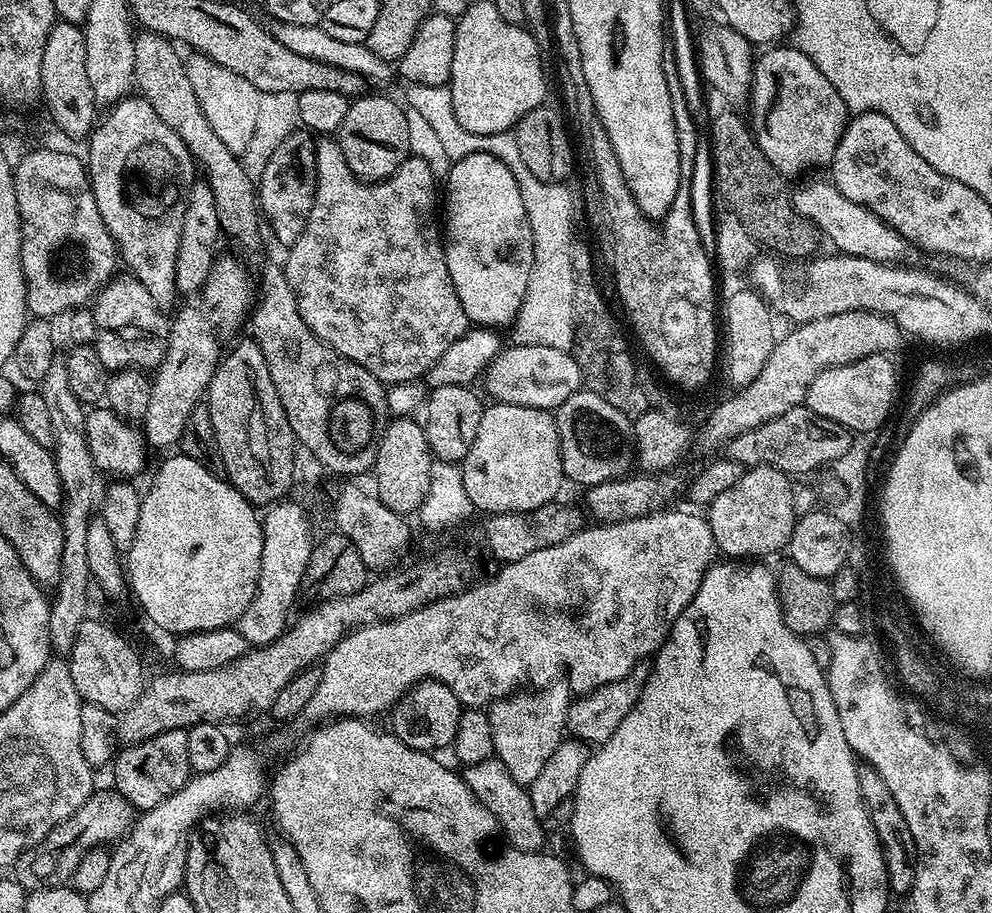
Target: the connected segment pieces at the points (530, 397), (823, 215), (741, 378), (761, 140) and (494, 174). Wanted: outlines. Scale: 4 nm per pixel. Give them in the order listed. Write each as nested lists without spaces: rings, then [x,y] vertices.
[[[514,344],[511,346],[512,348],[508,349],[507,347],[503,352],[495,357],[492,363],[489,364],[489,368],[486,373],[486,381],[488,380],[488,392],[492,396],[490,397],[491,399],[494,399],[495,401],[503,404],[530,406],[531,409],[542,409],[544,411],[552,412],[557,408],[560,408],[562,402],[566,401],[567,398],[570,398],[570,395],[581,389],[581,386],[583,385],[583,380],[581,378],[581,368],[578,366],[575,357],[572,356],[569,351],[542,345],[519,346]]]
[[[827,179],[812,180],[804,184],[800,189],[791,193],[792,205],[811,224],[816,225],[821,233],[833,244],[837,253],[848,256],[857,256],[876,260],[879,263],[893,265],[900,262],[904,255],[910,251],[907,240],[902,239],[890,225],[882,222],[870,210],[858,206],[858,202],[850,202],[846,194],[839,192]]]
[[[751,287],[740,288],[728,296],[728,301],[722,304],[722,368],[728,371],[728,380],[733,389],[745,388],[766,366],[766,358],[770,358],[770,350],[778,339],[777,333],[772,333],[773,309],[767,300]]]
[[[772,46],[755,57],[752,65],[752,95],[750,97],[750,105],[752,104],[752,122],[750,118],[750,132],[758,138],[758,143],[762,154],[766,154],[766,158],[770,162],[770,166],[774,166],[774,170],[778,170],[781,176],[791,178],[799,172],[808,172],[811,168],[820,168],[831,165],[834,154],[838,150],[838,142],[842,138],[845,128],[848,126],[850,113],[845,97],[840,97],[841,89],[830,82],[830,78],[826,78],[826,74],[822,74],[822,70],[818,70],[818,66],[814,66],[814,62],[806,54],[802,54],[794,46],[788,48],[780,48],[784,46]]]
[[[470,154],[470,158],[455,161],[448,172],[446,183],[448,183],[448,224],[446,220],[446,235],[443,237],[444,257],[446,258],[446,266],[450,270],[450,278],[454,282],[454,290],[473,325],[511,325],[519,314],[519,308],[523,306],[527,282],[534,262],[534,242],[532,241],[530,222],[527,220],[526,209],[523,206],[522,194],[519,193],[519,183],[515,181],[514,174],[507,168],[506,163],[498,162],[498,158],[494,158],[490,154]]]

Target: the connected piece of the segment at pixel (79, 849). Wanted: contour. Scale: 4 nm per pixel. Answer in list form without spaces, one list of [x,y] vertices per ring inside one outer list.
[[[115,790],[97,791],[73,816],[66,818],[66,822],[54,826],[54,830],[50,830],[50,834],[42,843],[28,849],[20,857],[19,883],[28,890],[67,885],[72,879],[74,870],[78,870],[78,862],[82,862],[82,858],[91,848],[111,845],[111,840],[113,842],[123,840],[133,823],[134,809],[126,798],[122,798]]]

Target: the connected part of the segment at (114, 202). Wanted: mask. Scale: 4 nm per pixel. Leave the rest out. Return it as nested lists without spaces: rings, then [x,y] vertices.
[[[129,94],[105,112],[90,133],[86,155],[98,214],[102,214],[123,263],[128,263],[127,271],[146,286],[153,305],[168,314],[177,307],[176,259],[186,197],[194,183],[194,159],[178,134],[158,118],[142,95]]]

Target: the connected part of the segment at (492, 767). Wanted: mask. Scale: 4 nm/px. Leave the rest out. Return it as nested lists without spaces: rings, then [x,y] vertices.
[[[493,758],[486,762],[469,764],[463,769],[462,775],[476,801],[486,810],[490,810],[490,814],[496,819],[499,831],[507,843],[523,852],[539,852],[545,847],[546,833],[542,817],[534,814],[534,806],[530,806],[527,787],[519,784],[510,775],[510,770],[506,770],[501,760]]]

